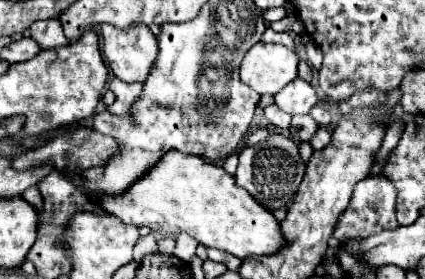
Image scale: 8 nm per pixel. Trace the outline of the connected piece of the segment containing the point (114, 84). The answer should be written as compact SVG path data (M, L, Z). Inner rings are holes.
M112 78L110 80L110 90L114 92L116 102L108 110L112 110L114 114L128 114L132 102L138 98L138 94L142 90L142 82L128 84L128 82L122 82L118 78Z

